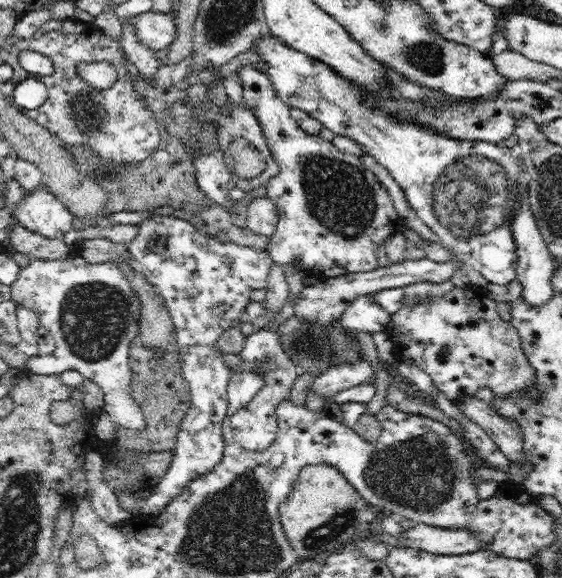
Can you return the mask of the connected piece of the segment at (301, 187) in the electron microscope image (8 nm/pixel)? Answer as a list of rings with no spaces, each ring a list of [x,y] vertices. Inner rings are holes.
[[[252,65],[242,67],[238,73],[242,79],[243,101],[260,121],[268,148],[280,167],[280,172],[267,184],[267,196],[272,199],[279,214],[276,230],[267,248],[272,261],[283,266],[300,264],[304,273],[318,280],[379,268],[376,252],[386,238],[395,234],[399,218],[388,189],[359,156],[341,151],[332,141],[302,130],[291,117],[291,107],[277,95],[267,73]]]

